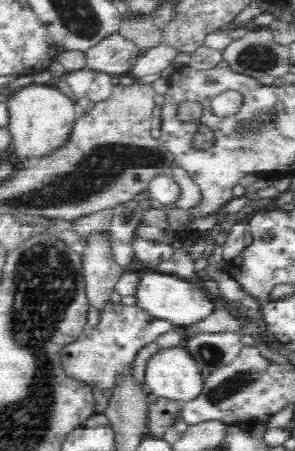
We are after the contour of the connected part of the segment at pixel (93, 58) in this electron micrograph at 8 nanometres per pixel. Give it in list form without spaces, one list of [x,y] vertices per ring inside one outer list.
[[[117,32],[87,50],[85,63],[90,70],[127,79],[138,56],[139,48]]]

